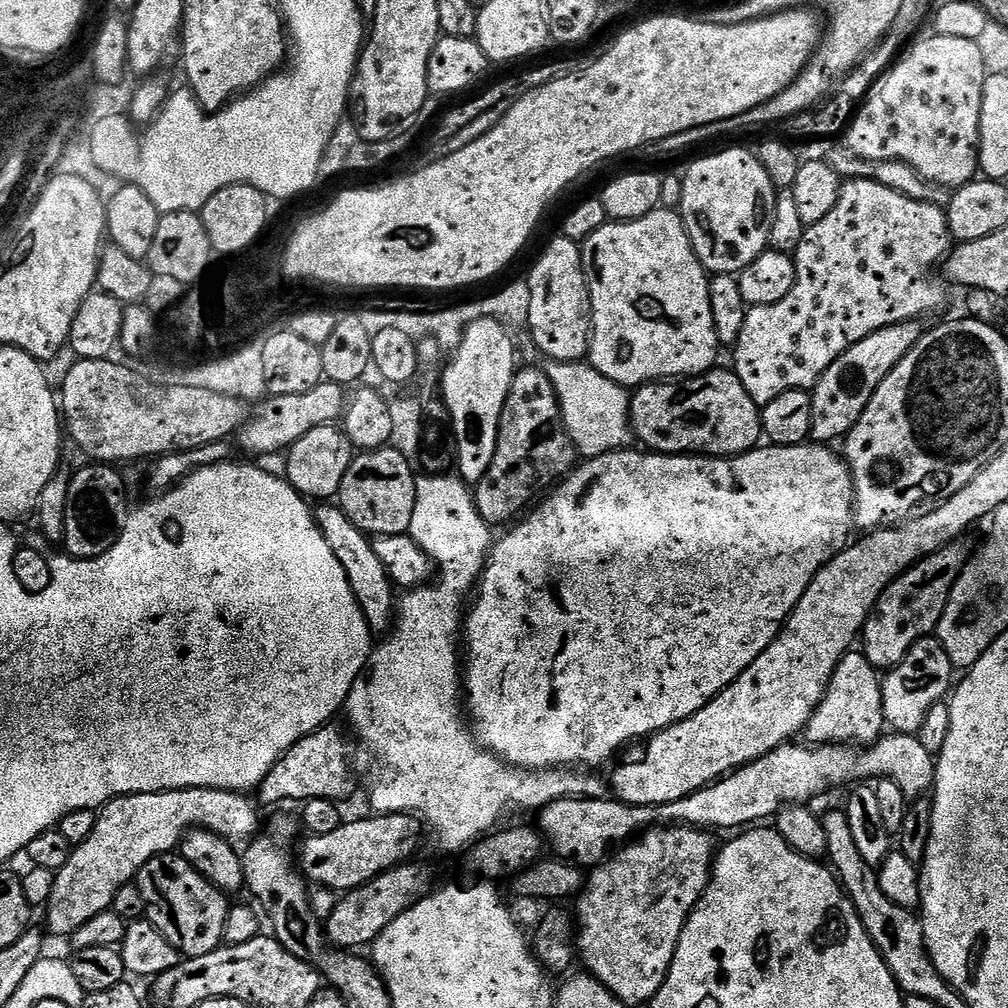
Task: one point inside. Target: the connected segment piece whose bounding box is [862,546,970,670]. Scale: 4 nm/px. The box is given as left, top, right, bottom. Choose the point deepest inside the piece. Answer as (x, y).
(912, 606)

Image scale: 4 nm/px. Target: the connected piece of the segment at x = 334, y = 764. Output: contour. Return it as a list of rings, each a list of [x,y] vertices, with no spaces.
[[[325,726],[302,738],[266,774],[261,782],[259,803],[284,804],[287,800],[307,802],[312,799],[326,799],[343,802],[352,792],[348,781],[348,740],[333,726]]]

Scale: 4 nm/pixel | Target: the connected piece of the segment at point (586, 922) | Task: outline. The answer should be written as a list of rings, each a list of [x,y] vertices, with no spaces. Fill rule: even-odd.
[[[653,826],[643,834],[635,837],[631,842],[625,844],[612,859],[605,860],[603,864],[591,869],[584,890],[578,897],[578,903],[580,903],[580,912],[578,908],[578,956],[581,961],[584,959],[584,964],[588,967],[585,969],[590,975],[612,991],[625,1006],[632,1006],[632,1004],[647,1005],[658,994],[658,990],[662,990],[662,986],[668,977],[670,966],[674,962],[674,954],[676,953],[676,947],[680,941],[684,924],[689,916],[692,915],[692,911],[695,910],[696,903],[700,901],[702,894],[707,890],[708,881],[712,879],[712,866],[714,863],[712,836],[713,833],[711,831],[691,826]]]

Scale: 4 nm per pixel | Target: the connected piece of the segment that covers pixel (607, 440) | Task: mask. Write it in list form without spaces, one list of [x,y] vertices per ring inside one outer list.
[[[552,362],[546,371],[556,387],[556,397],[560,399],[564,426],[581,457],[604,456],[607,452],[619,452],[627,445],[624,443],[628,435],[631,437],[634,432],[630,423],[629,389],[623,384],[615,384],[584,362]]]

